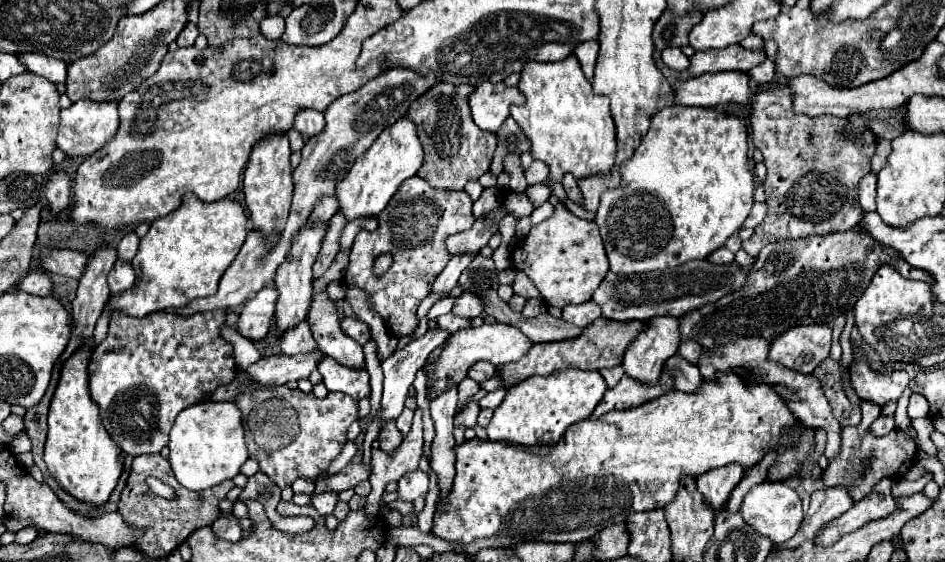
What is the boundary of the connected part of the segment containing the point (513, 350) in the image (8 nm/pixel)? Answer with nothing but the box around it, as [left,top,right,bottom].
[425,323,531,399]

